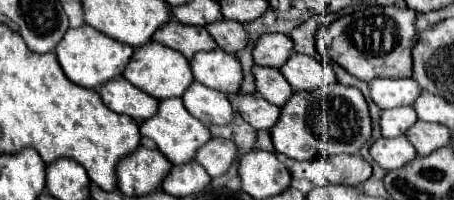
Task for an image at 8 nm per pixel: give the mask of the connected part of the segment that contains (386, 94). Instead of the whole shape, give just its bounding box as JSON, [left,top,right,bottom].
[368,79,420,109]

